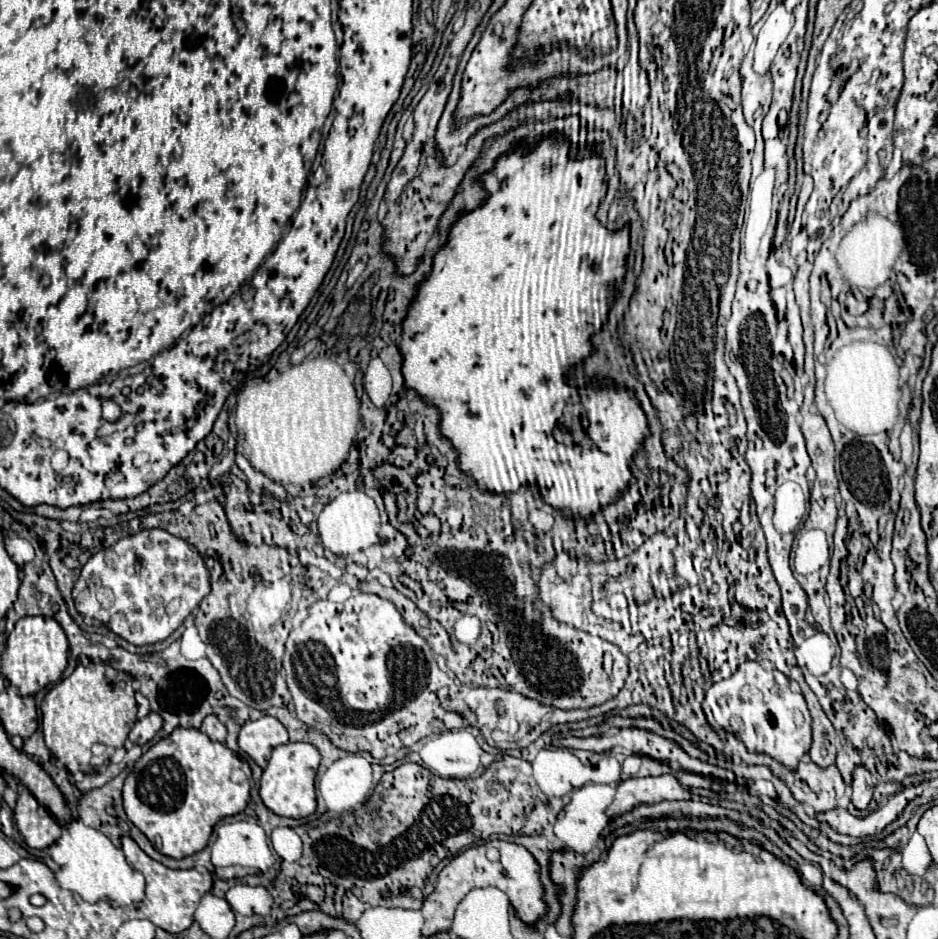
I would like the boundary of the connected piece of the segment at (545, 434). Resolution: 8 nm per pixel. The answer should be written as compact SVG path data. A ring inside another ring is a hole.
M554 136L544 138L526 156L522 152L512 152L508 156L502 156L496 162L494 170L482 176L484 188L486 188L486 192L490 192L490 196L480 208L460 216L460 220L454 224L454 228L450 232L448 244L436 254L432 274L428 276L426 282L420 284L420 292L410 306L408 318L404 320L400 354L404 358L402 374L406 380L406 388L414 388L426 402L432 402L440 408L442 436L446 436L454 444L454 448L460 452L460 456L458 456L460 470L466 472L468 476L472 476L482 490L490 490L494 494L506 494L506 492L516 492L522 484L530 482L530 484L536 484L540 488L544 502L554 506L562 514L572 516L572 518L588 518L588 516L592 516L592 512L598 512L602 506L618 500L618 496L628 488L628 484L634 482L630 464L632 464L632 456L636 454L638 448L642 448L642 442L648 436L648 424L646 424L646 416L644 416L642 408L638 406L638 402L634 400L632 392L626 388L616 388L614 382L610 382L610 380L602 380L602 382L594 380L588 388L576 390L580 396L582 410L584 410L580 416L580 424L582 424L582 432L586 436L576 436L560 424L560 418L564 414L564 406L574 396L574 390L566 384L564 372L572 364L582 362L592 352L590 336L602 328L602 324L608 316L608 310L612 306L612 300L618 293L618 286L626 273L626 256L630 254L630 236L628 236L626 228L620 232L610 232L608 228L600 226L600 222L596 220L596 210L606 194L602 158L590 156L588 160L570 160L568 158L568 142L562 136L556 136L556 140L552 140L552 138Z

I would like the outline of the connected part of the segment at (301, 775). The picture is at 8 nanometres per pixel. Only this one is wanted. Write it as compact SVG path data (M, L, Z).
M288 742L284 746L276 746L272 758L262 772L260 780L260 798L268 810L286 818L308 818L316 812L316 794L314 794L314 778L320 764L320 752L306 742Z

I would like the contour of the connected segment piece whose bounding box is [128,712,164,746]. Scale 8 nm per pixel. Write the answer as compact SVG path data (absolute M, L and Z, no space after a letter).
M150 712L146 718L142 718L142 720L138 720L136 724L134 724L134 728L130 730L130 740L134 742L134 744L148 744L154 736L156 736L156 732L162 728L162 718L160 718L160 714L156 714L156 712Z

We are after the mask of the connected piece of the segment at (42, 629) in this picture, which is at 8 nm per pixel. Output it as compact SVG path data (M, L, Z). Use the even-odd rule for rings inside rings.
M26 616L16 622L16 628L8 636L6 650L2 654L2 674L18 688L20 696L34 696L44 686L62 678L68 664L68 640L64 630L54 618Z

